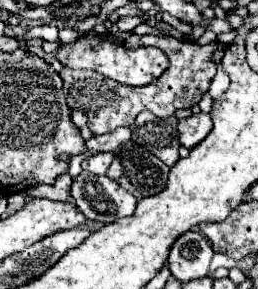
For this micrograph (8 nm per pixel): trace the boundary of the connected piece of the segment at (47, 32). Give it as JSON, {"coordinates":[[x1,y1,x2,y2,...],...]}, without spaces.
{"coordinates":[[46,23,44,25,36,26,30,29,24,38,26,41,32,39,42,39,45,41,55,42,58,41,58,33,59,30,57,27,51,23]]}

